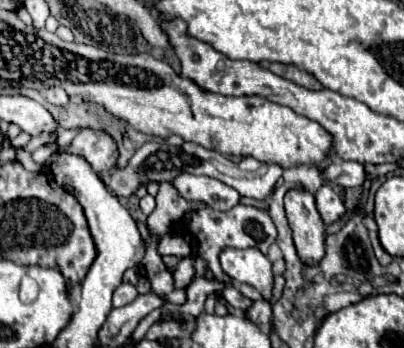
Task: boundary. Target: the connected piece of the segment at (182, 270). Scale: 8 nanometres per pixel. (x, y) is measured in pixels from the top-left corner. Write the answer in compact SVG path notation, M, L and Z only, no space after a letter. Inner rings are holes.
M186 255L186 257L180 257L174 271L172 271L172 277L174 277L174 287L176 289L188 289L194 281L194 275L196 275L196 269L194 269L194 259L192 255Z

